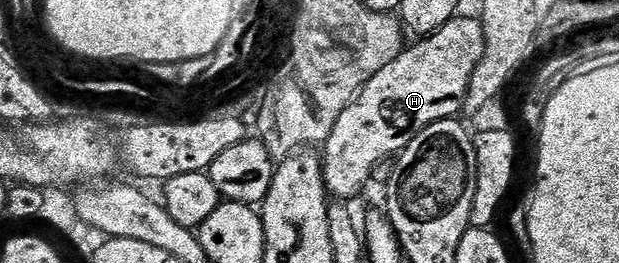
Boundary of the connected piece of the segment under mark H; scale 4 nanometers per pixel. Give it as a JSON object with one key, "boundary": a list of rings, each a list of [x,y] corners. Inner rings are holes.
{"boundary":[[[478,18],[450,19],[441,30],[420,38],[415,41],[419,43],[412,47],[410,44],[396,59],[389,61],[389,65],[385,65],[377,77],[365,84],[362,93],[340,115],[334,116],[327,142],[321,147],[321,158],[328,192],[336,200],[350,201],[370,181],[378,163],[398,156],[409,141],[413,141],[413,137],[429,125],[442,119],[454,119],[460,114],[458,111],[464,110],[469,81],[485,53],[486,40],[482,22]]]}

